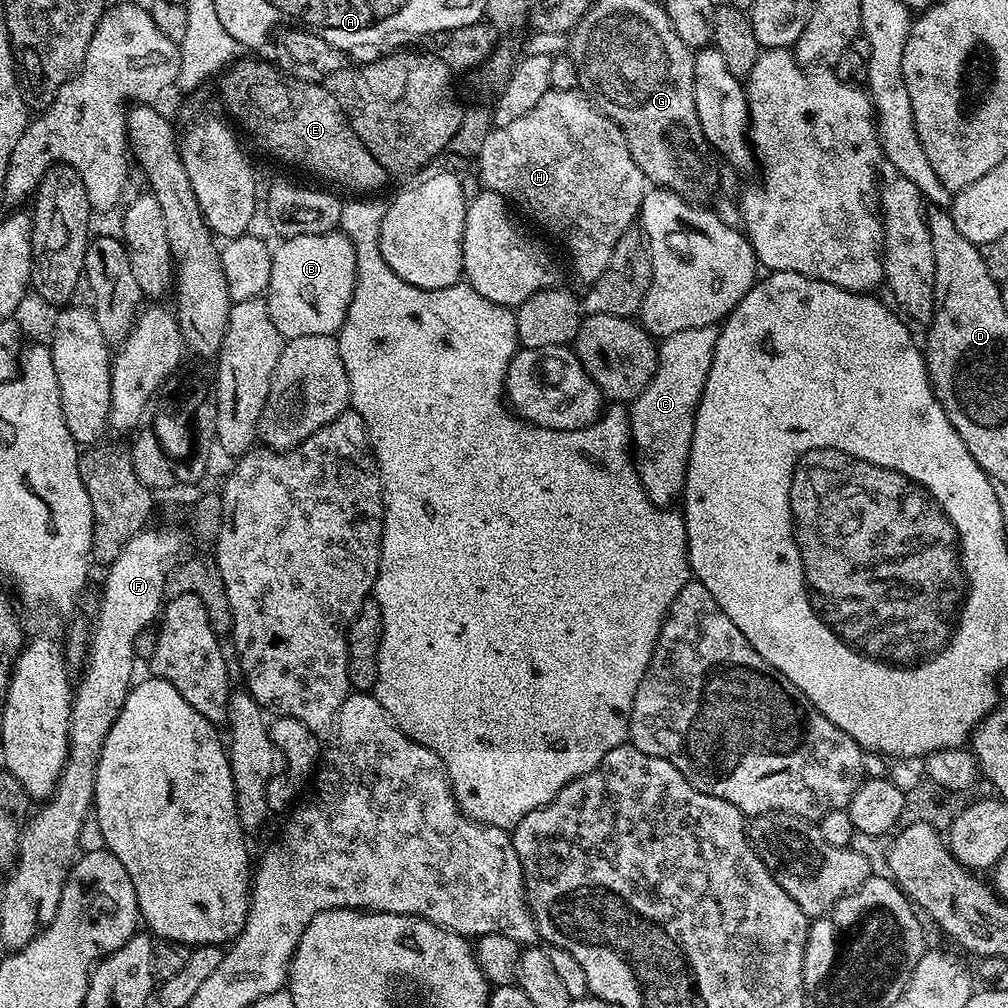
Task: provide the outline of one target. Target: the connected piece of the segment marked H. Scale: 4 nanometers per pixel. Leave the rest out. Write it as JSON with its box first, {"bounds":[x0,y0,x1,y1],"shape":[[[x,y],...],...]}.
{"bounds":[478,87,646,282],"shape":[[[551,87],[530,114],[522,114],[510,126],[493,127],[482,142],[478,163],[484,183],[481,185],[508,201],[513,209],[521,208],[538,227],[561,240],[572,259],[573,270],[584,282],[602,278],[618,238],[637,223],[646,191],[644,175],[630,154],[630,146],[626,146],[624,131],[576,88]]]}

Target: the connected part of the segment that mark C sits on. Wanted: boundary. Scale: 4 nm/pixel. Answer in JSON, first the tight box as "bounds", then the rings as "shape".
{"bounds":[628,324,719,509],"shape":[[[714,324],[694,326],[694,330],[678,330],[678,334],[663,337],[656,354],[656,373],[650,378],[646,390],[631,401],[628,424],[632,427],[640,481],[650,502],[658,508],[667,509],[671,505],[668,503],[684,491],[696,411],[714,362],[719,337],[719,327]]]}

